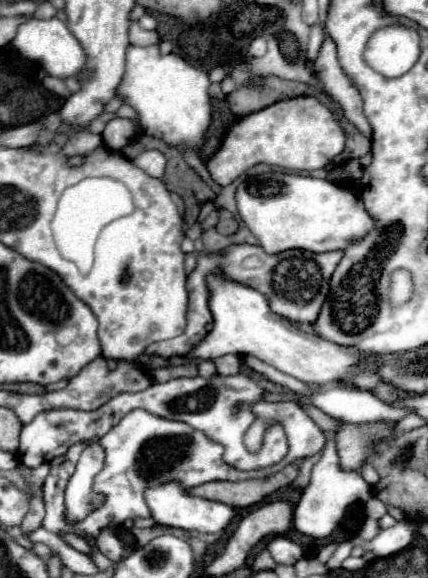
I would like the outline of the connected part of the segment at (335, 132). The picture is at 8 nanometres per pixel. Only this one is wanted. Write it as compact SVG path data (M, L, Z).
M294 97L290 101L278 101L278 105L266 107L262 113L246 117L246 121L236 121L218 153L208 161L208 171L222 187L258 163L292 171L314 171L326 167L330 159L342 153L344 139L344 131L328 107L314 97Z

